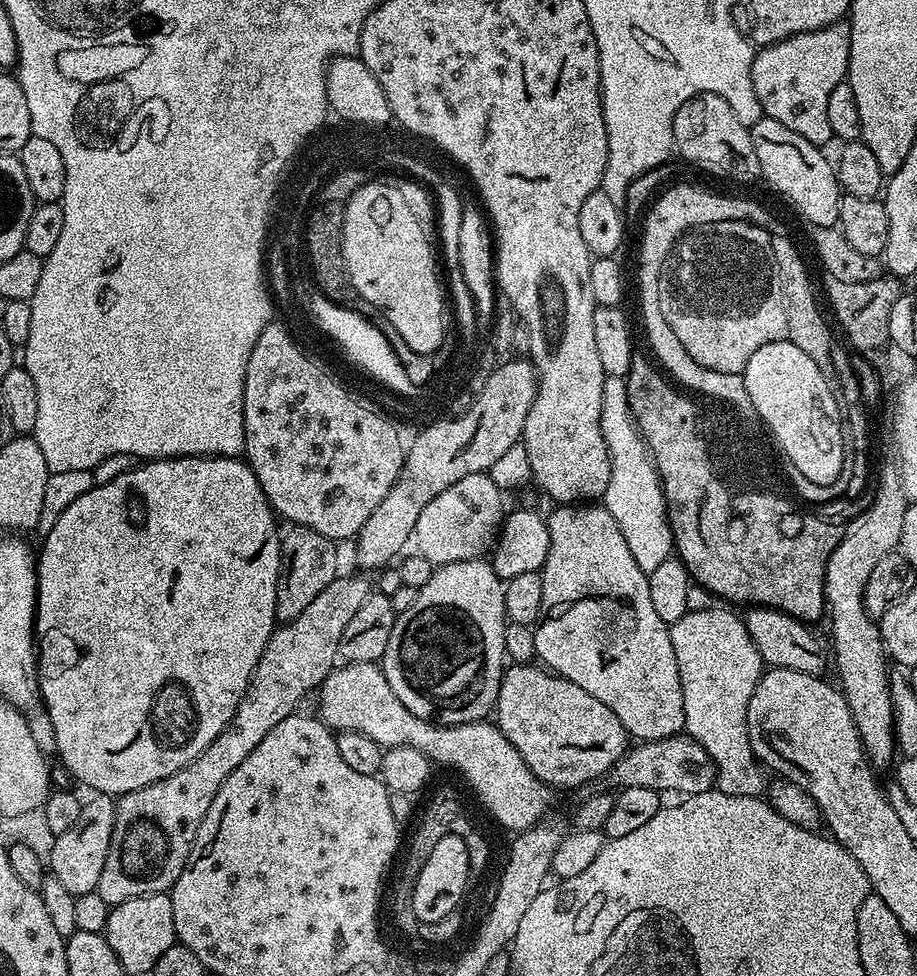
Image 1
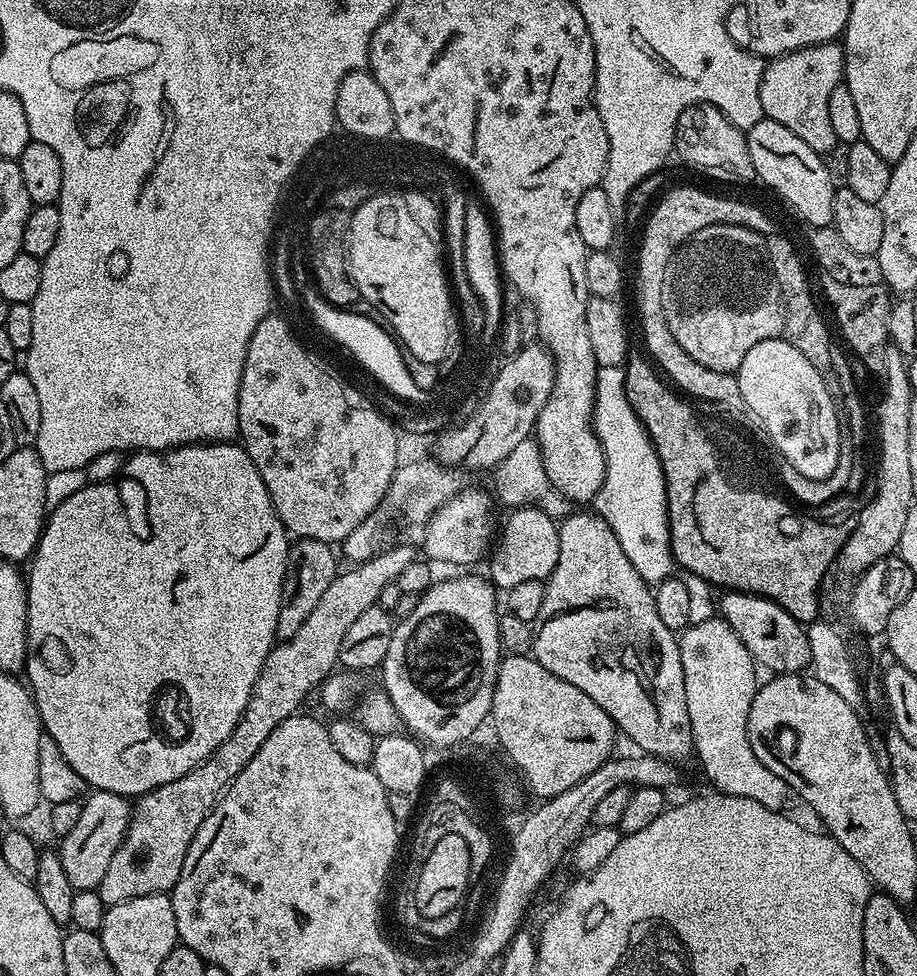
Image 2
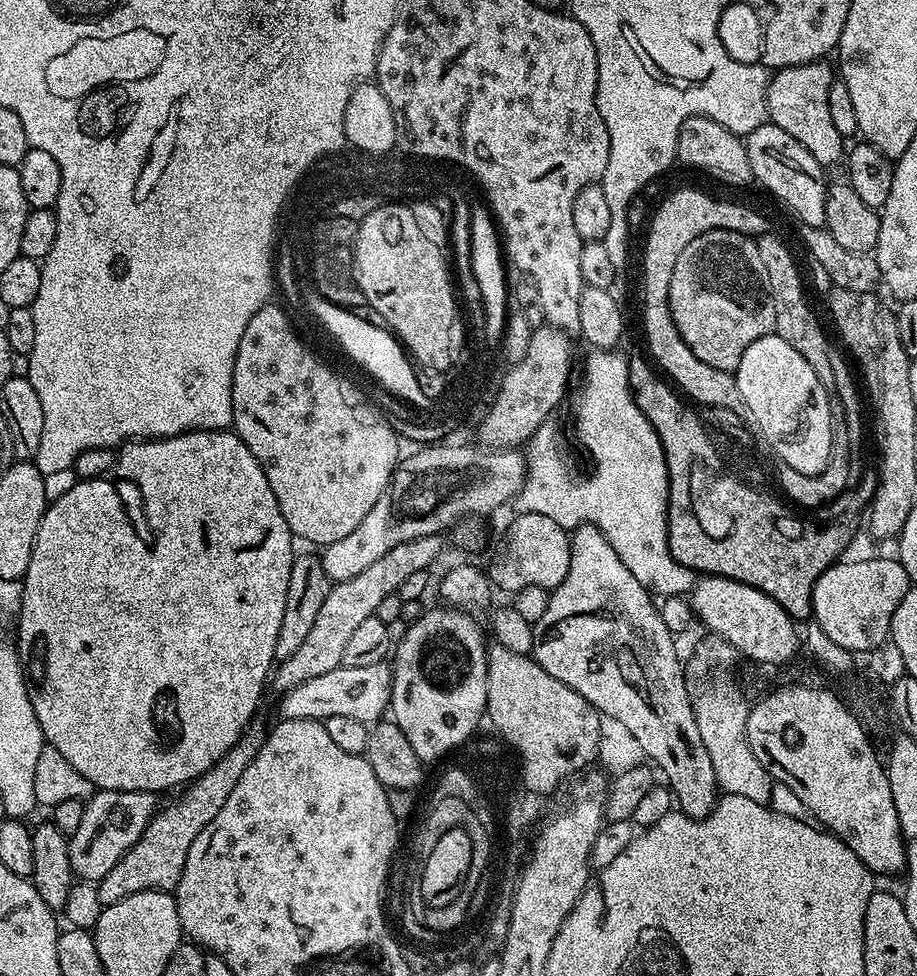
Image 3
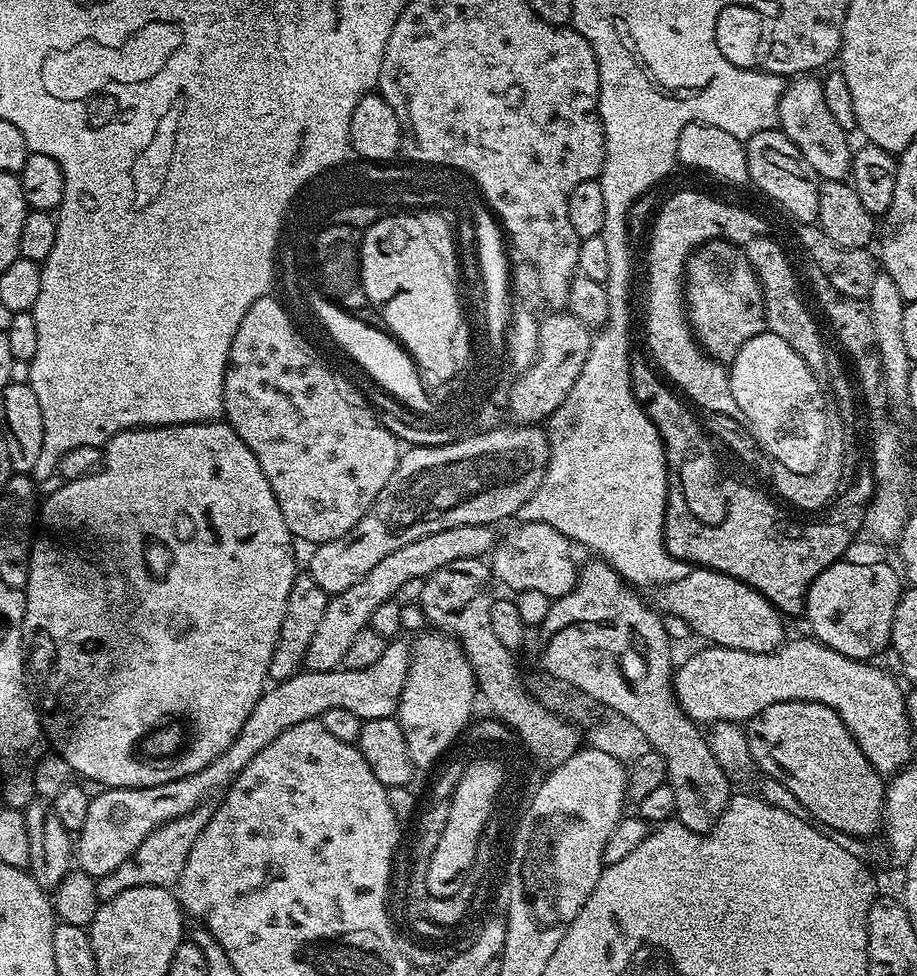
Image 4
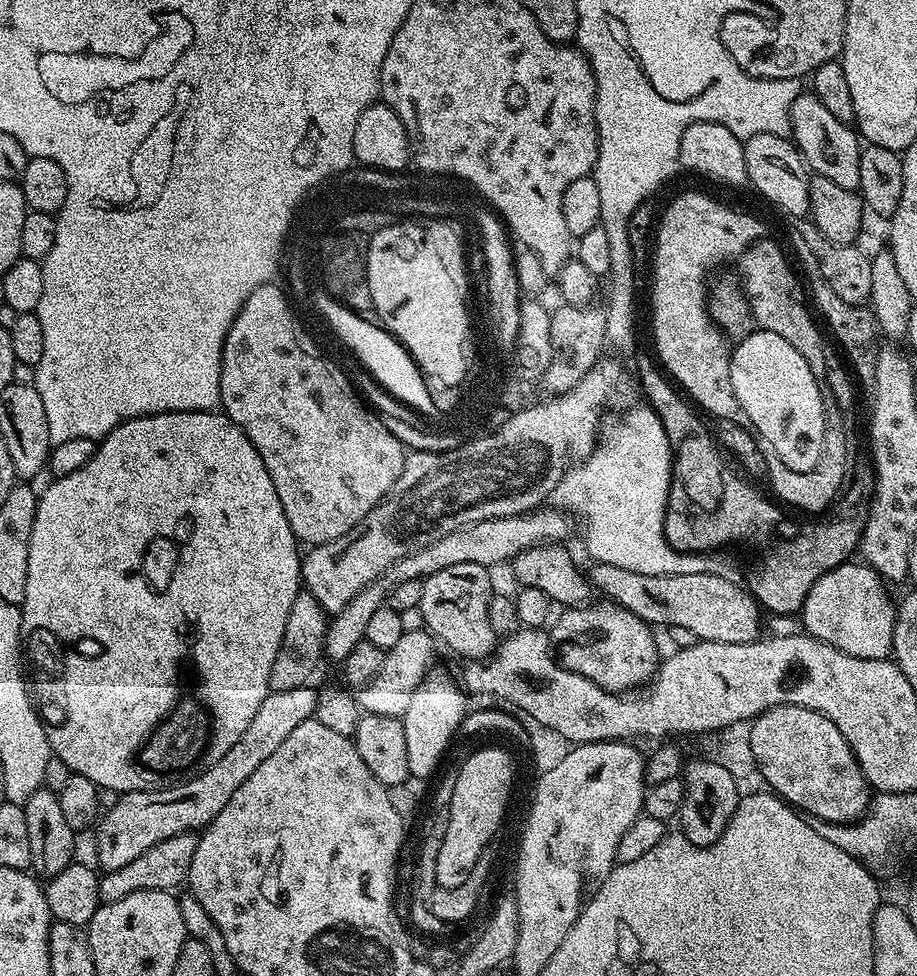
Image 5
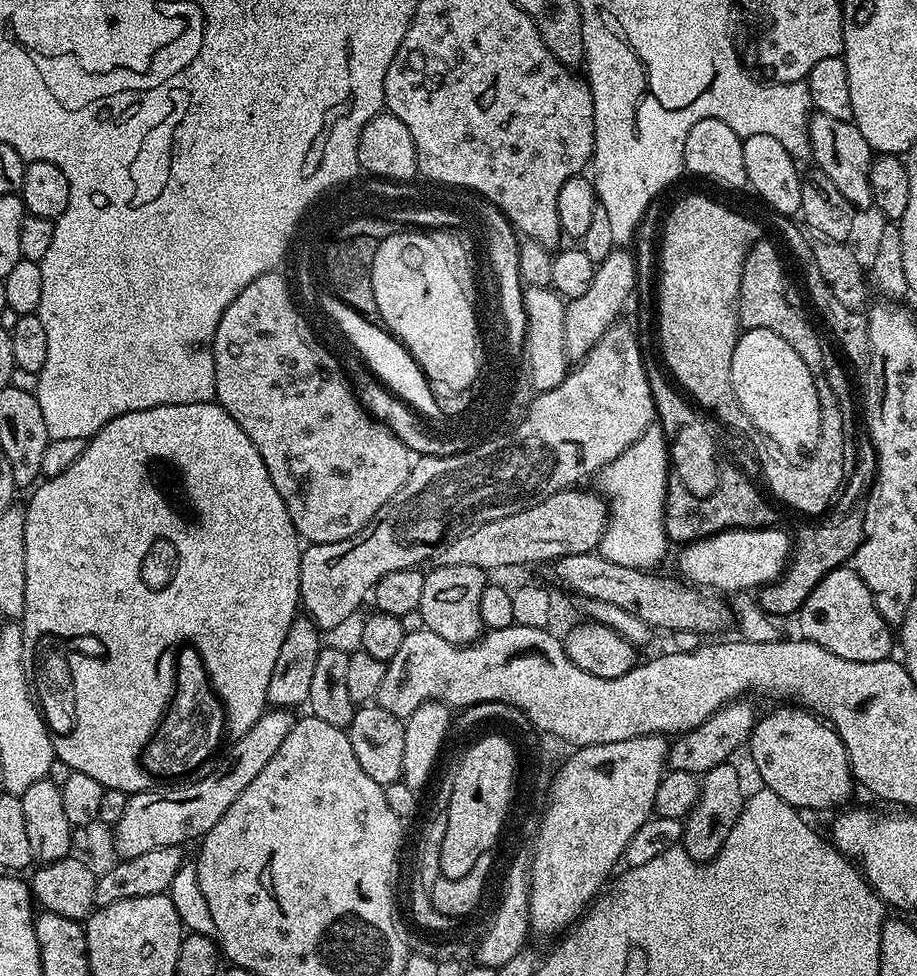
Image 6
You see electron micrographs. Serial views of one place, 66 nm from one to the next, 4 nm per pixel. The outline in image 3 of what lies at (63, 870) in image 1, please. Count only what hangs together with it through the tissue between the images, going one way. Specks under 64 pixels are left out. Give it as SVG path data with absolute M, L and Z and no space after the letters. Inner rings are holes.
M100 790L90 797L84 806L82 823L78 826L78 830L74 830L74 834L68 837L70 866L73 873L84 882L98 882L102 878L106 878L106 874L110 874L110 870L114 870L114 866L118 866L118 862L130 850L130 846L134 846L134 842L138 842L142 838L146 826L158 811L156 800L158 800L158 796L154 792L119 792L118 790L109 792Z

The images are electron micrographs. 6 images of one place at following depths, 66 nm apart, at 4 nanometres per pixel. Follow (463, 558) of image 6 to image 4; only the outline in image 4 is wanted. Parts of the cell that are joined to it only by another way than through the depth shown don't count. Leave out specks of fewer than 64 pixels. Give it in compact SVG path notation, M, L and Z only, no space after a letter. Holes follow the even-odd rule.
M463 524L454 526L450 530L438 530L438 534L426 534L426 538L422 538L418 542L410 542L410 546L402 546L402 550L394 550L394 554L386 554L386 558L382 558L382 562L378 562L378 566L374 566L374 570L370 570L370 574L366 574L366 578L354 582L354 586L350 586L350 590L337 592L329 599L326 614L322 614L322 623L318 625L318 631L314 634L313 641L310 642L310 650L306 650L304 655L303 667L310 672L336 671L343 665L346 650L350 650L354 638L358 638L360 631L368 627L370 614L374 614L377 606L382 606L382 602L393 599L396 592L402 590L402 585L410 582L410 578L427 578L430 574L442 570L442 566L450 566L450 562L458 562L462 558L487 557L498 540L497 534L492 532L495 531L486 524Z

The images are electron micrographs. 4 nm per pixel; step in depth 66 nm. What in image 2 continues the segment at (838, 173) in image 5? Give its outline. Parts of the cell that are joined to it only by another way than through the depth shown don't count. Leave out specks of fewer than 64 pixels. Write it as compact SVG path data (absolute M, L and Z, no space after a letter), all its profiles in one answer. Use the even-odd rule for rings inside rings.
M839 43L815 44L813 48L794 50L785 56L769 59L760 83L762 110L767 119L782 122L786 130L798 134L810 150L829 154L838 148L830 123L830 94L844 79L844 49Z

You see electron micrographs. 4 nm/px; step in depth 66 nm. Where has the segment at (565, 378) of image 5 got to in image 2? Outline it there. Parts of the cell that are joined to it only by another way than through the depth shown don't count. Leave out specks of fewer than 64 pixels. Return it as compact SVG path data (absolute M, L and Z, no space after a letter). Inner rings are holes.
M528 342L515 356L504 360L507 368L501 371L500 378L494 381L488 395L479 401L477 410L463 423L458 423L435 437L436 452L440 463L457 470L463 468L495 469L497 464L518 446L518 442L533 435L536 419L550 398L554 386L556 364L548 349L540 342Z

